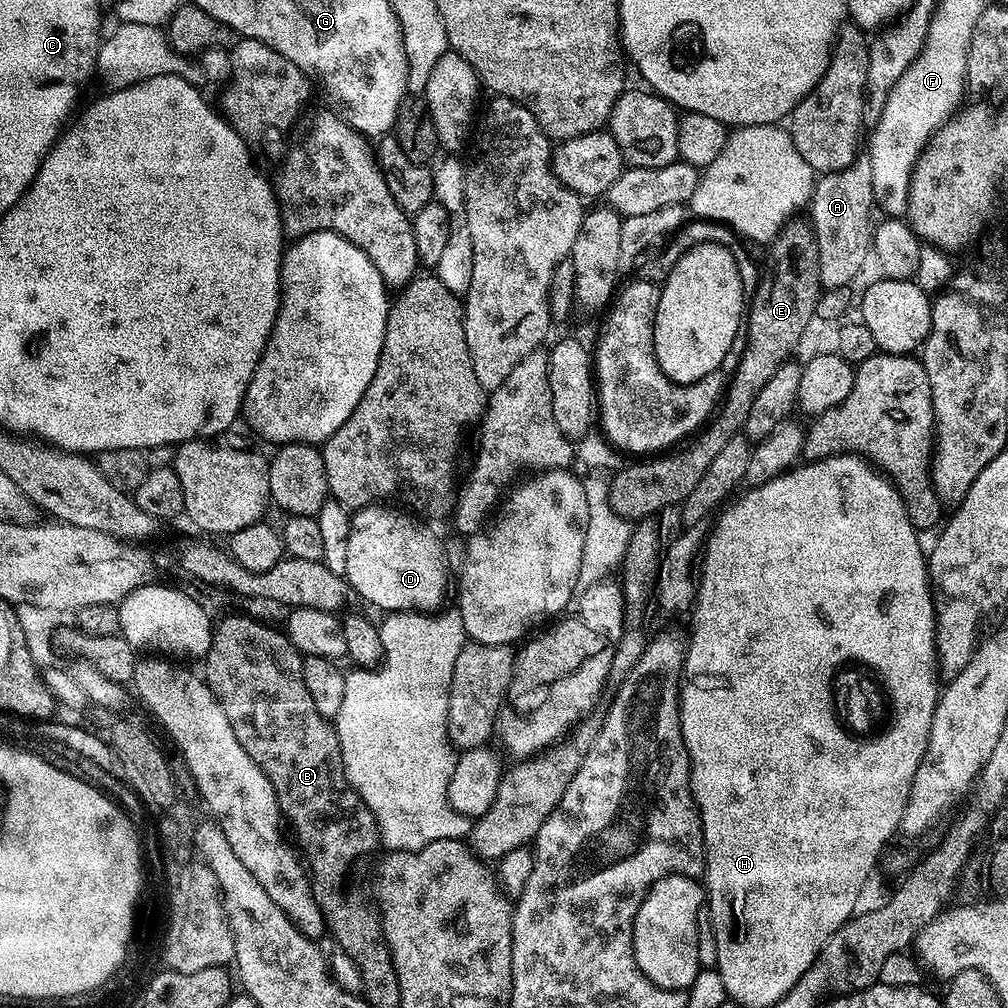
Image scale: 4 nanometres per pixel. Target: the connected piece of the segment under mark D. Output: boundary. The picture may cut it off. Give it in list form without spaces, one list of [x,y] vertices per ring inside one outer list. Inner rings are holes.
[[[369,506],[353,511],[351,517],[352,529],[350,530],[350,538],[348,539],[350,542],[350,558],[348,559],[348,571],[346,573],[349,589],[353,593],[357,592],[366,603],[373,604],[376,608],[385,608],[383,611],[388,614],[394,612],[411,612],[413,610],[439,609],[441,607],[440,602],[444,598],[444,591],[448,588],[448,572],[444,569],[444,548],[440,545],[439,538],[426,525],[419,524],[416,521],[419,519],[415,515],[409,514],[407,511],[401,510],[396,506]]]

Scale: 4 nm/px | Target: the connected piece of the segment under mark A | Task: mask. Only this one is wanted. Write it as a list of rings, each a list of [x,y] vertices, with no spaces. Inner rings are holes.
[[[866,154],[857,155],[856,159],[839,172],[823,173],[815,181],[812,198],[810,201],[810,223],[812,231],[816,233],[818,242],[818,262],[820,263],[820,283],[825,289],[846,288],[853,282],[852,278],[859,274],[864,268],[864,263],[869,263],[870,251],[872,249],[872,187],[874,186],[874,173],[870,167],[870,158]]]

